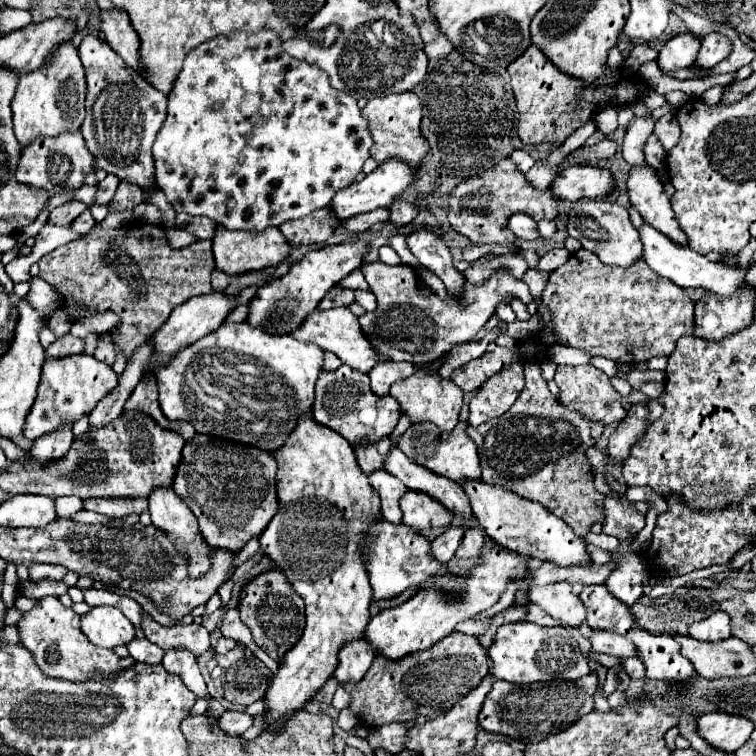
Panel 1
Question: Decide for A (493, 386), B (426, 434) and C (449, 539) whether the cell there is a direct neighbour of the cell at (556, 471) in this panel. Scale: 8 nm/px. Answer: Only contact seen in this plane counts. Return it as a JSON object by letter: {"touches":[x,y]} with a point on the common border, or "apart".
{"A":{"touches":[512,404]},"B":{"touches":[476,450]},"C":"apart"}

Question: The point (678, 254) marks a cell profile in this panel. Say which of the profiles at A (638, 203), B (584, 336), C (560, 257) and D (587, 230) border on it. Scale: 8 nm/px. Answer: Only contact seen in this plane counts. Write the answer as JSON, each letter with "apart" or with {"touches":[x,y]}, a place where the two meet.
{"A":{"touches":[665,235]},"B":{"touches":[661,275]},"C":"apart","D":{"touches":[641,242]}}

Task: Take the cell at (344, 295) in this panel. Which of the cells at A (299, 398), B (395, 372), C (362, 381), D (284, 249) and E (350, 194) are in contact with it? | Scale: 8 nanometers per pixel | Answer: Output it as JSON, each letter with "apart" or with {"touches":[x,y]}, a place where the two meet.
{"A":"apart","B":"apart","C":"apart","D":"apart","E":"apart"}

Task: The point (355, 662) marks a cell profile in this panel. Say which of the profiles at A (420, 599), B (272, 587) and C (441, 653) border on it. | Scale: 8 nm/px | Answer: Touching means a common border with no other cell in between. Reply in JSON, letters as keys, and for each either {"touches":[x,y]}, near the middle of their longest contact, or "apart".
{"A":{"touches":[369,645]},"B":"apart","C":{"touches":[362,676]}}

